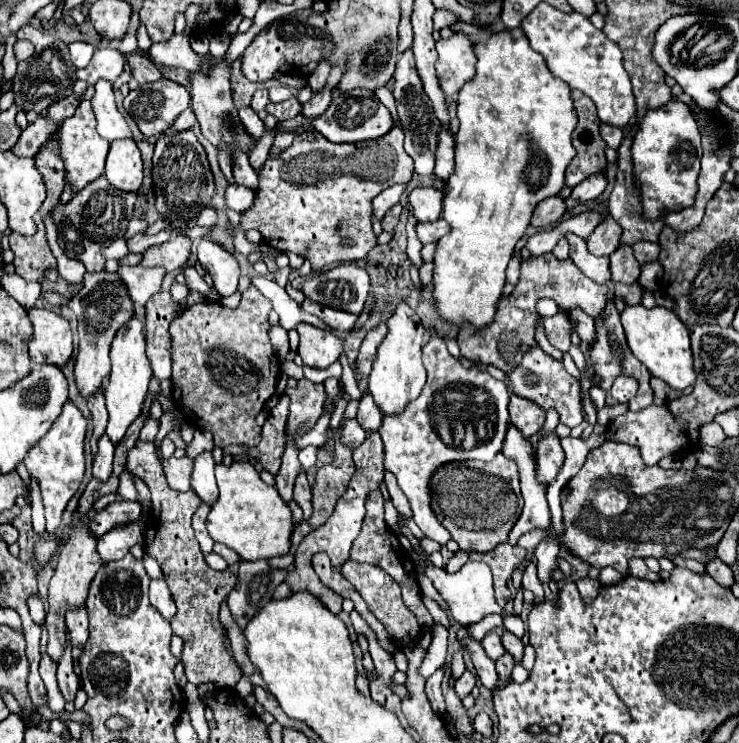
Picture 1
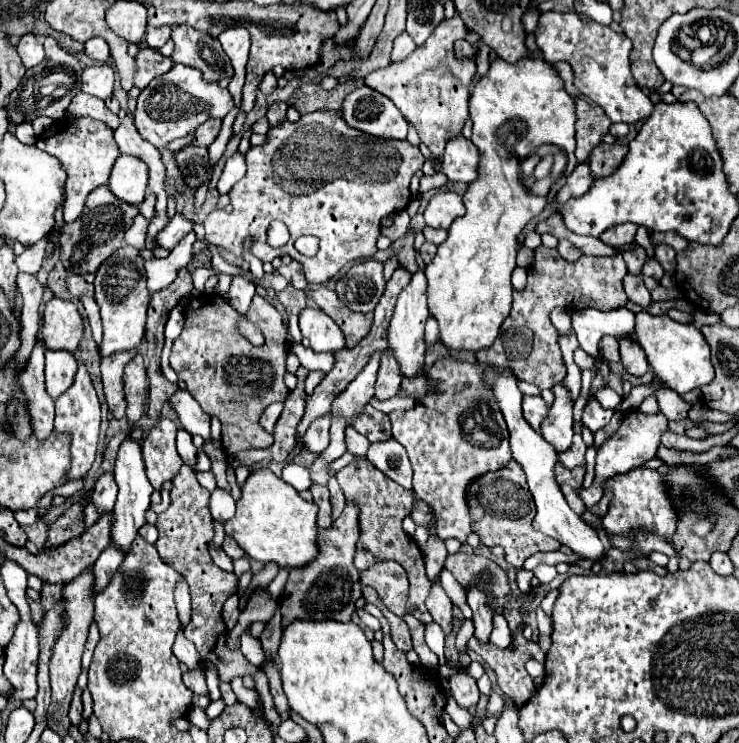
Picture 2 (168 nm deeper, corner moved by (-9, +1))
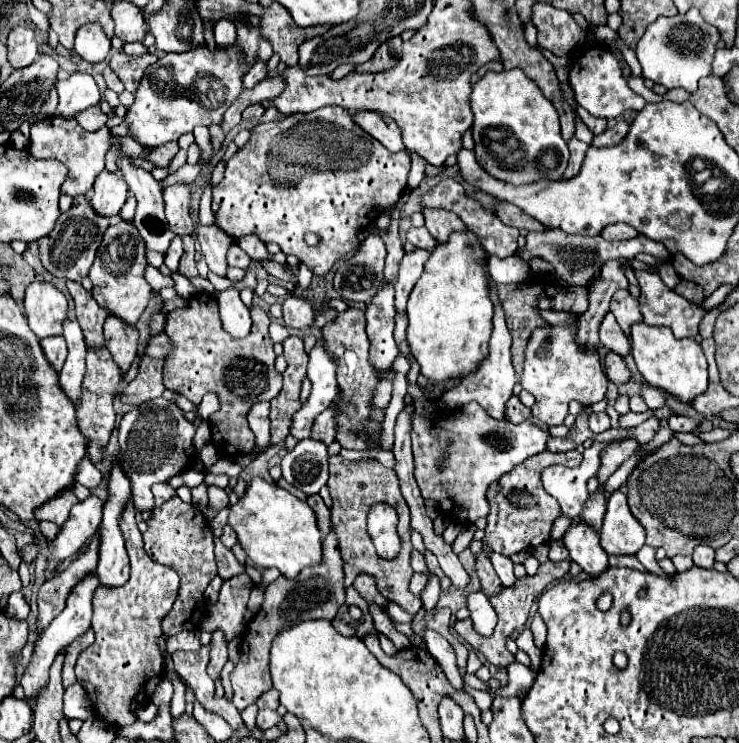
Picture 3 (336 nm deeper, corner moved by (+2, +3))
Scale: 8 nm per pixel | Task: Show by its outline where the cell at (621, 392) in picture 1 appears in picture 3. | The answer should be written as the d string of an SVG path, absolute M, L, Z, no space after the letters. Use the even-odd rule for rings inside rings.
M607 312L607 316L601 322L601 344L609 350L613 350L615 354L619 354L621 358L625 358L631 352L631 342L625 336L625 332L621 330L621 326L617 324L615 316L611 312Z

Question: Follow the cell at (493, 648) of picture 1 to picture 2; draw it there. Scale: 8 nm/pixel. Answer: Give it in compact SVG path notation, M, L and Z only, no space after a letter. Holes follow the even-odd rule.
M496 612L494 618L492 618L492 634L490 634L490 642L498 648L508 648L510 642L512 642L512 636L510 636L510 628L508 628L508 622L506 618Z

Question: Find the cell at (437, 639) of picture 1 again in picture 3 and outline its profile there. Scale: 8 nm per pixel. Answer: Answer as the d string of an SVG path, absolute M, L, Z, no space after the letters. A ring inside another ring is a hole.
M427 572L427 586L423 588L421 592L421 602L423 602L423 610L425 612L431 612L439 600L439 592L441 592L441 586L439 586L439 578L431 572Z

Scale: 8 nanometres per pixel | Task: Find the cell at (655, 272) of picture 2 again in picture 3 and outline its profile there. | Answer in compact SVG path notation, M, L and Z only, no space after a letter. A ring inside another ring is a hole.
M635 270L641 288L639 304L643 320L649 326L667 326L677 338L695 338L705 310L669 290L657 274Z

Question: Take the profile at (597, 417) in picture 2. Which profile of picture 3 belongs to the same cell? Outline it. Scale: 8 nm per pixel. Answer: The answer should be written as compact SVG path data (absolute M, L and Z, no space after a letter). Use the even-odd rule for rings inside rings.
M591 412L591 414L589 414L589 428L591 428L595 434L599 434L599 432L605 432L607 428L611 428L609 416L607 416L605 412L599 412L599 414Z

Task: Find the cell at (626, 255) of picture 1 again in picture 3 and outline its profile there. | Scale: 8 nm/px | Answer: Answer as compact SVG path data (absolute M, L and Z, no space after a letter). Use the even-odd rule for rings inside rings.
M617 290L611 298L611 312L615 314L619 326L629 334L629 328L633 322L641 322L641 310L639 310L639 300L633 298L627 290Z

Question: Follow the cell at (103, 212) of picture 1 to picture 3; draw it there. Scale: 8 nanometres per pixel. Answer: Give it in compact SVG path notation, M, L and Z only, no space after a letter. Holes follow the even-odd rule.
M77 196L73 198L73 206L67 214L59 216L55 228L39 238L39 258L43 262L43 266L57 278L65 278L65 280L81 280L83 276L89 274L89 268L93 264L93 258L97 254L97 248L101 244L101 238L105 234L105 230L109 228L109 218L97 214L91 206L91 202L87 200L87 196Z

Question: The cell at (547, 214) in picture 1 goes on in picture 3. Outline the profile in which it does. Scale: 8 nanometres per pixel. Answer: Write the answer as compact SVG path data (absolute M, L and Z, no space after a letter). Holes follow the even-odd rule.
M573 138L573 140L569 142L569 152L571 152L571 158L569 158L569 166L567 166L565 174L563 174L563 178L565 178L565 180L569 180L569 178L575 178L575 176L579 174L579 170L581 170L581 164L583 164L583 160L585 160L585 154L587 154L587 148L589 148L589 144L585 144L585 142L579 142L577 138Z

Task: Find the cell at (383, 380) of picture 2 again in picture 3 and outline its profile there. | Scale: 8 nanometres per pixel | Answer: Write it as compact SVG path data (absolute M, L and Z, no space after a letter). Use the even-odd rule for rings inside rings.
M383 284L377 296L365 308L367 334L371 340L369 362L379 376L385 376L395 358L399 356L397 344L393 340L395 308L393 308L393 284Z

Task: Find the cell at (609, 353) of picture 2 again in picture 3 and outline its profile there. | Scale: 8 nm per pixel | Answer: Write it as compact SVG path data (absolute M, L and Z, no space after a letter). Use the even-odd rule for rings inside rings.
M607 352L607 356L605 356L605 374L617 386L625 384L629 380L629 376L631 376L627 366L625 366L625 360L621 356L617 356L615 352Z

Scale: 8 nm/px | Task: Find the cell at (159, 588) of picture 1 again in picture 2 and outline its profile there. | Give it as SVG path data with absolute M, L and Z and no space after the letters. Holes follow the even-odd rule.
M182 630L178 632L178 638L176 638L176 644L174 644L174 654L180 658L180 662L184 662L190 670L194 668L202 668L202 658L196 650L196 646L192 646L192 642L188 642L182 634Z

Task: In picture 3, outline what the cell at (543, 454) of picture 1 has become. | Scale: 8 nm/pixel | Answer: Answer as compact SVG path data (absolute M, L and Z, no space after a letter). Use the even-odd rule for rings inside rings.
M549 324L547 328L537 328L537 332L533 332L525 350L525 368L519 382L537 400L531 410L533 416L547 426L563 424L565 416L569 414L567 406L571 400L593 404L599 402L607 390L607 376L601 370L597 352L579 348L575 332L567 330L565 326L553 324Z

